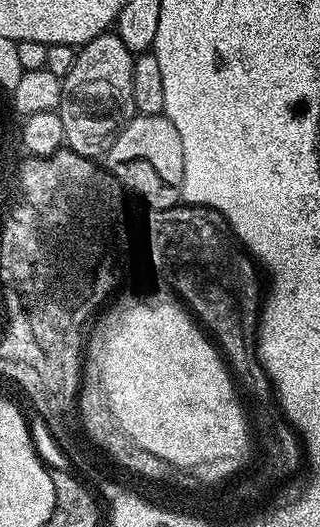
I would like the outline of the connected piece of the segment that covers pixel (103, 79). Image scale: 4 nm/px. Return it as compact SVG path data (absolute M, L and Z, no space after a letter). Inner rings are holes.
M104 32L98 34L93 40L78 47L73 68L69 68L63 79L61 104L57 113L61 116L61 128L65 128L63 141L66 149L77 152L86 158L102 159L107 149L117 140L117 136L125 128L125 124L135 117L137 111L133 104L133 64L135 58L133 51L125 48L119 39L118 33Z

